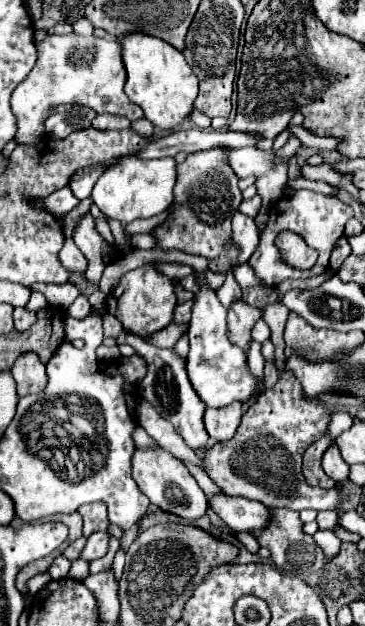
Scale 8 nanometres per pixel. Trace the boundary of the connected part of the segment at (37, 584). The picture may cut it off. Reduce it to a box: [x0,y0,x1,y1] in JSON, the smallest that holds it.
[27,571,51,595]

